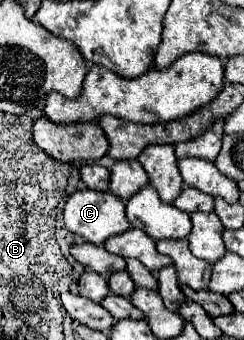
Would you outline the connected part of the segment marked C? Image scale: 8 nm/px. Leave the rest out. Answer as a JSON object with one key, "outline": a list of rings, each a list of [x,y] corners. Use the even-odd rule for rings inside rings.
{"outline":[[[76,190],[64,206],[64,224],[70,232],[82,236],[86,242],[92,244],[104,244],[106,238],[126,232],[130,228],[128,220],[126,220],[126,212],[124,212],[124,202],[110,194],[110,192],[96,192],[96,190]]]}

